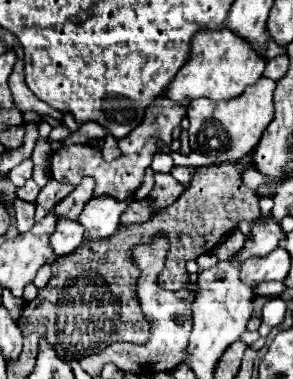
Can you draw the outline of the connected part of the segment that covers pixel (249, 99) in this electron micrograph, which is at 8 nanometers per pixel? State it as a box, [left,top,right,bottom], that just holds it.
[188,78,276,162]

